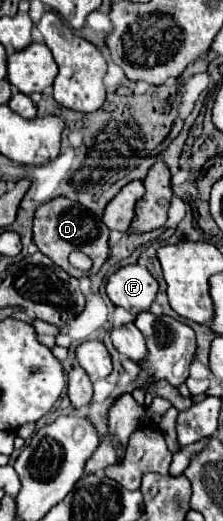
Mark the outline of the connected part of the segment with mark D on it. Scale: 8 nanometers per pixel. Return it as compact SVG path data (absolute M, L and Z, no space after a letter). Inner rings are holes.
M58 196L58 198L52 198L50 202L42 204L34 216L34 242L36 242L36 246L40 248L40 252L44 252L48 258L52 258L52 262L56 262L56 266L64 268L74 278L98 274L102 264L108 260L108 234L110 234L110 230L102 222L100 216L92 214L80 202L70 200L66 196ZM72 250L80 250L92 258L94 264L88 272L82 272L82 270L76 270L74 266L70 266L68 254Z

